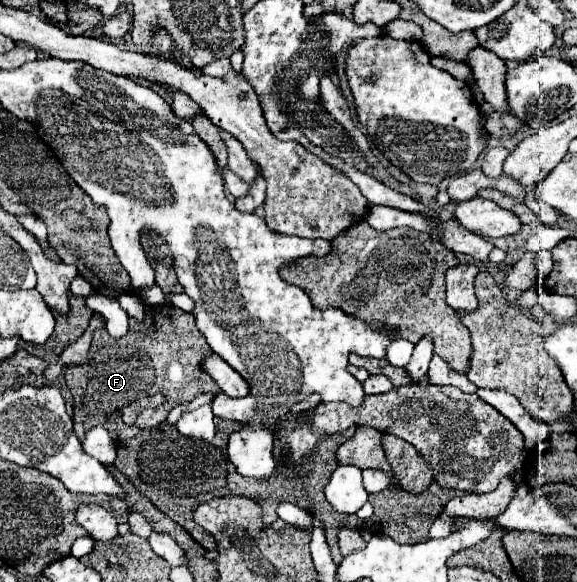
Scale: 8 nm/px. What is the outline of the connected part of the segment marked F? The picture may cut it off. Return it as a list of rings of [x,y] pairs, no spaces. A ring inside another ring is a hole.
[[[168,301],[162,303],[162,305],[146,307],[146,319],[142,323],[136,323],[134,319],[130,319],[128,335],[122,337],[122,339],[112,339],[106,333],[106,329],[100,329],[94,335],[94,343],[90,347],[88,361],[82,363],[82,365],[68,365],[66,373],[64,373],[66,385],[70,387],[70,393],[74,397],[74,417],[72,419],[74,419],[74,433],[76,433],[76,437],[82,441],[92,427],[102,425],[102,427],[106,427],[106,431],[110,433],[110,437],[114,441],[124,441],[124,439],[134,437],[140,429],[158,427],[166,419],[168,411],[174,405],[180,403],[180,397],[190,397],[190,401],[192,401],[200,393],[218,395],[220,393],[218,385],[214,383],[214,379],[202,367],[204,359],[210,357],[210,355],[212,355],[212,349],[208,347],[204,335],[196,329],[194,317],[184,313],[184,311],[180,311],[180,309],[176,309]],[[146,393],[162,393],[166,397],[166,401],[158,409],[148,409],[146,413],[142,413],[136,425],[132,425],[132,427],[126,425],[122,421],[122,409],[128,403],[132,403],[134,399],[146,397]]]

